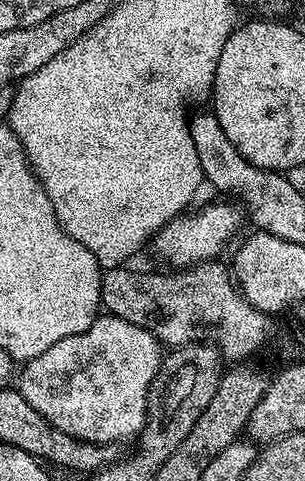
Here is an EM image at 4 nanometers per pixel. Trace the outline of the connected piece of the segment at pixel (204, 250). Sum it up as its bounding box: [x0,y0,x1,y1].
[153,200,245,271]

